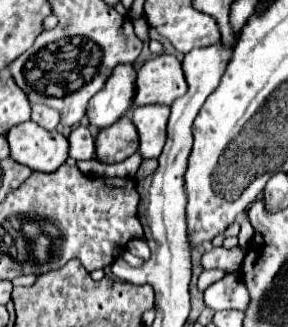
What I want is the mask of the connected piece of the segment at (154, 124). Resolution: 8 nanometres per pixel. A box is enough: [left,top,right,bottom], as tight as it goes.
[133,107,169,157]

